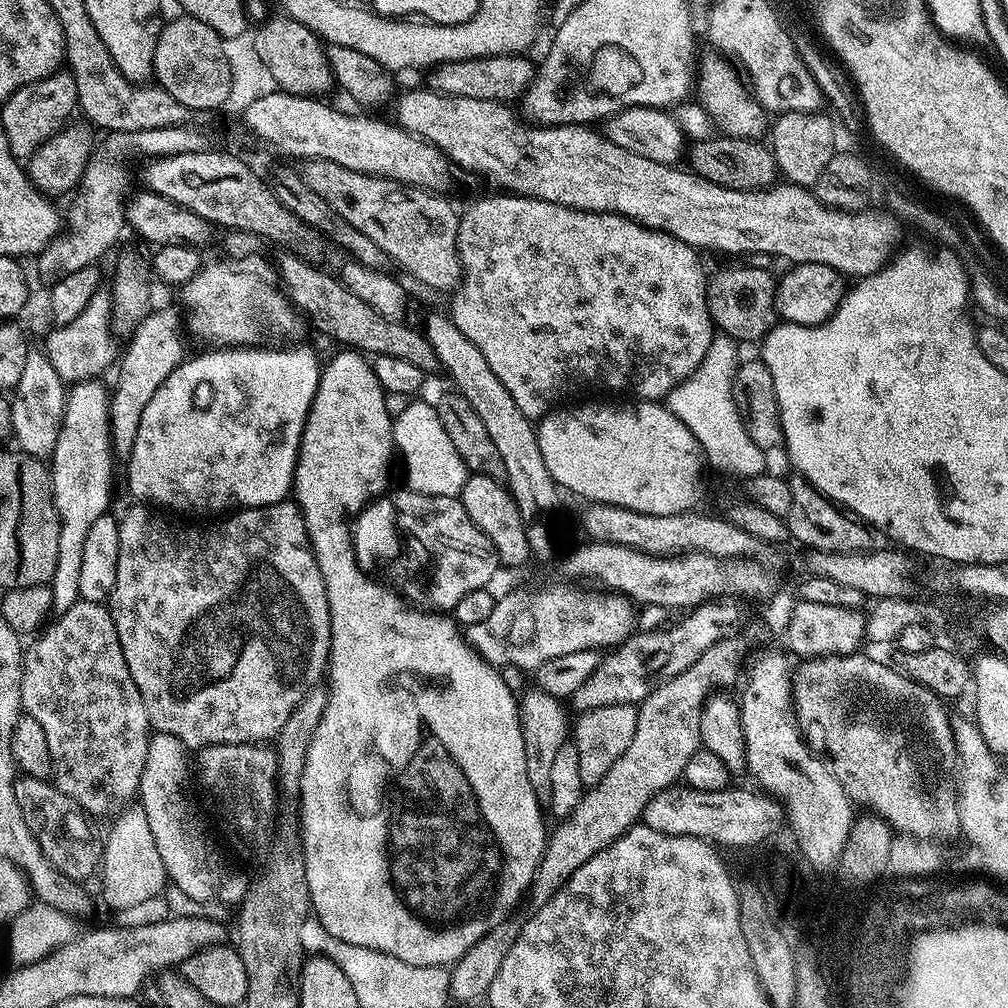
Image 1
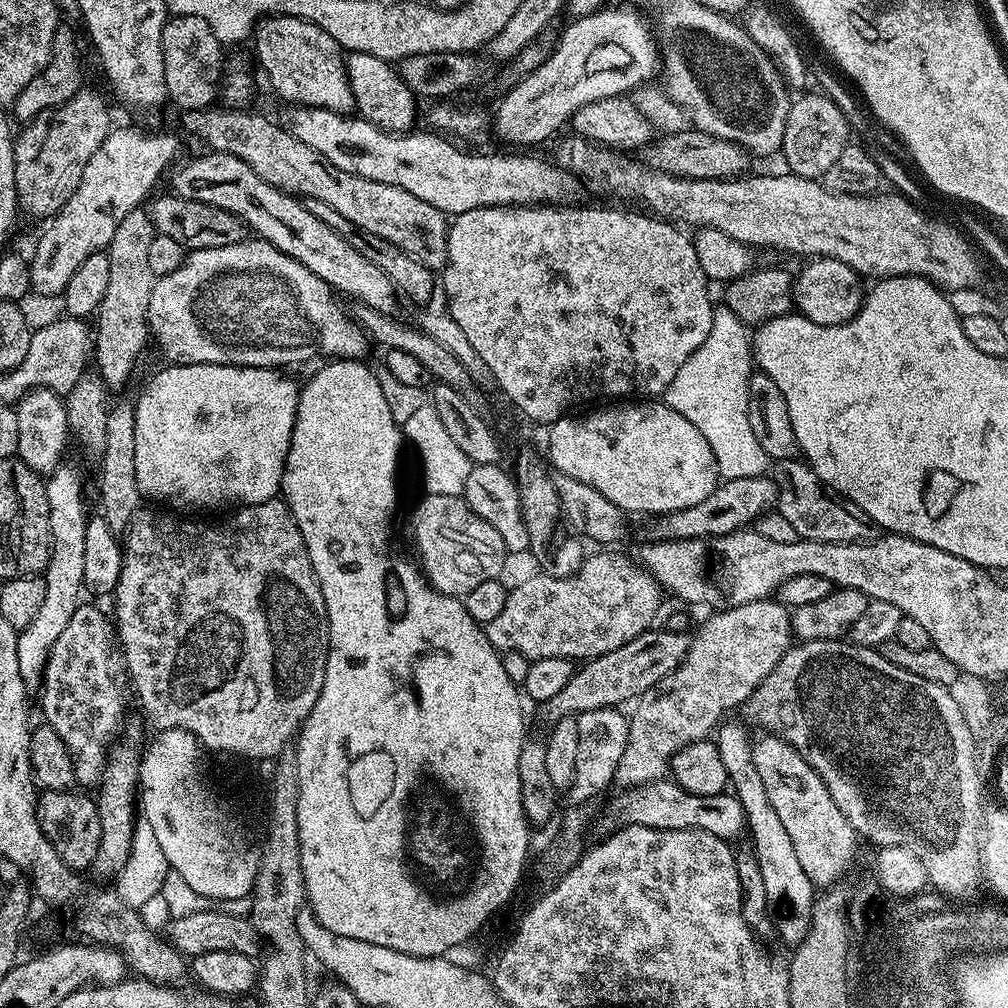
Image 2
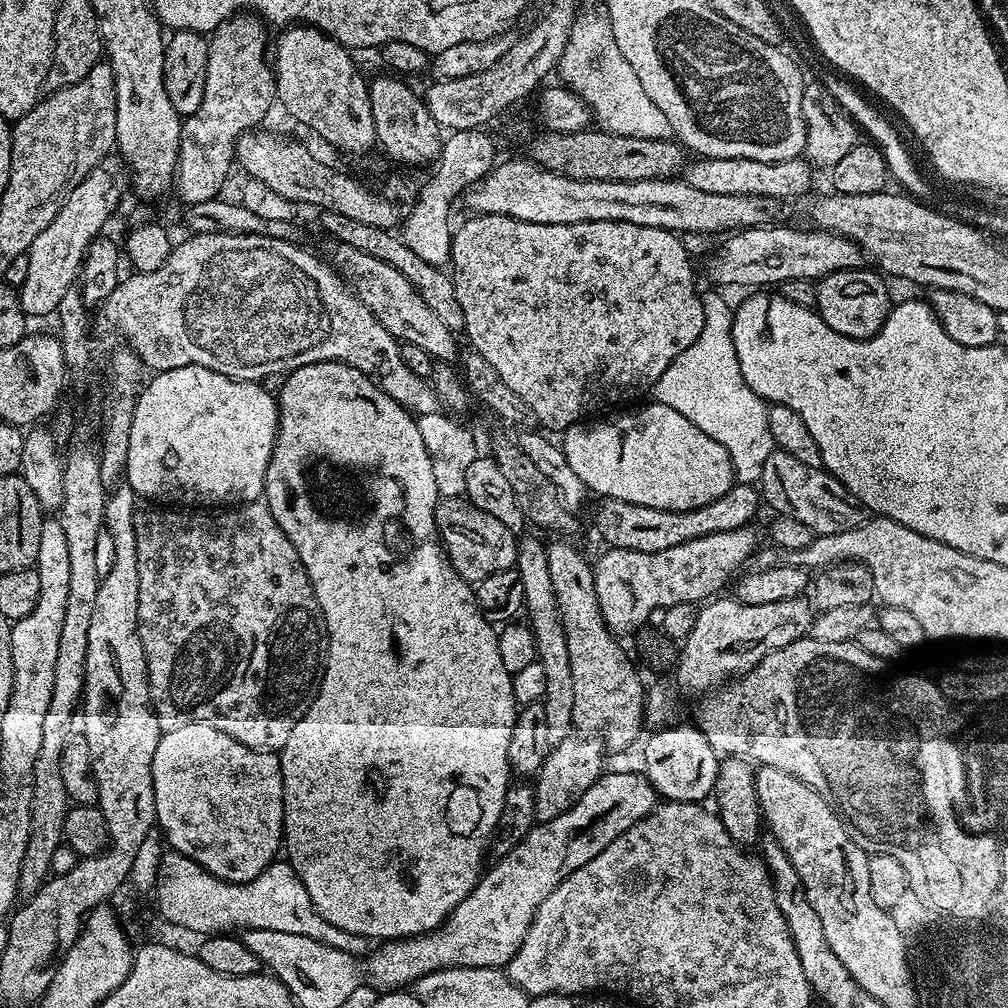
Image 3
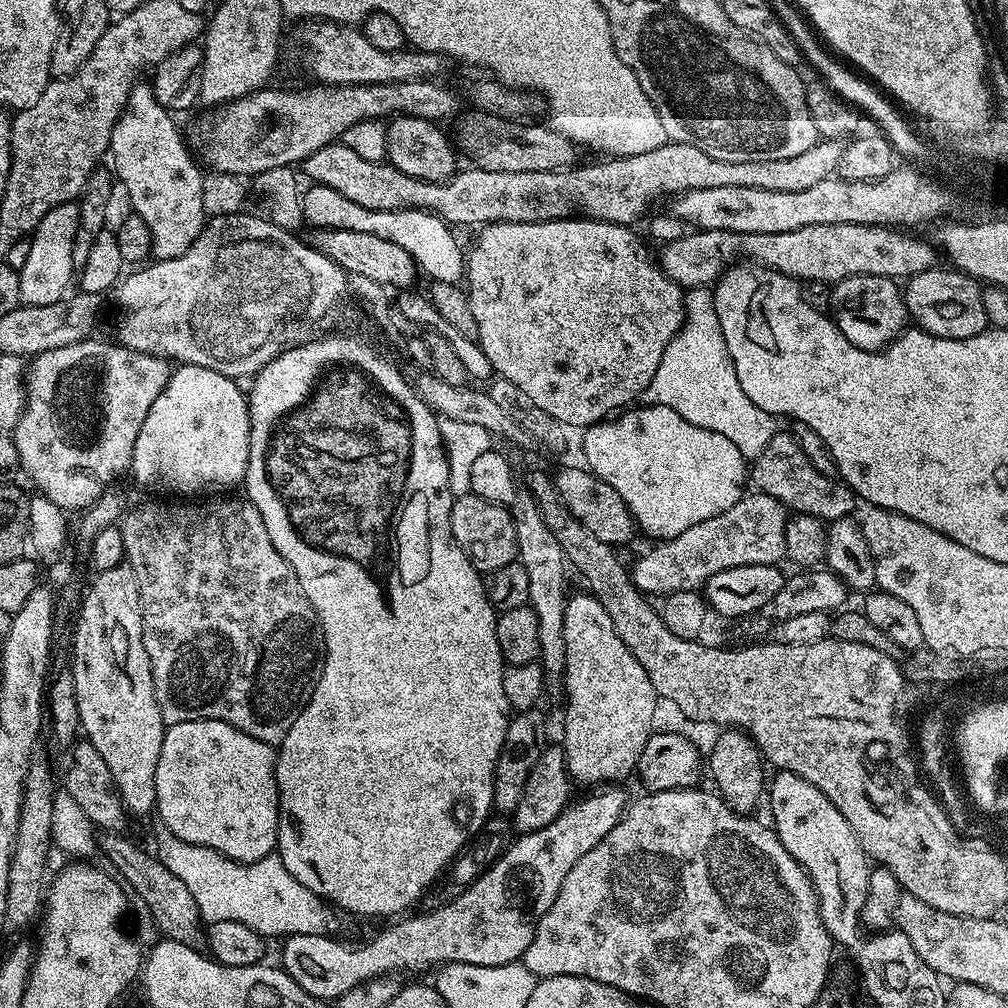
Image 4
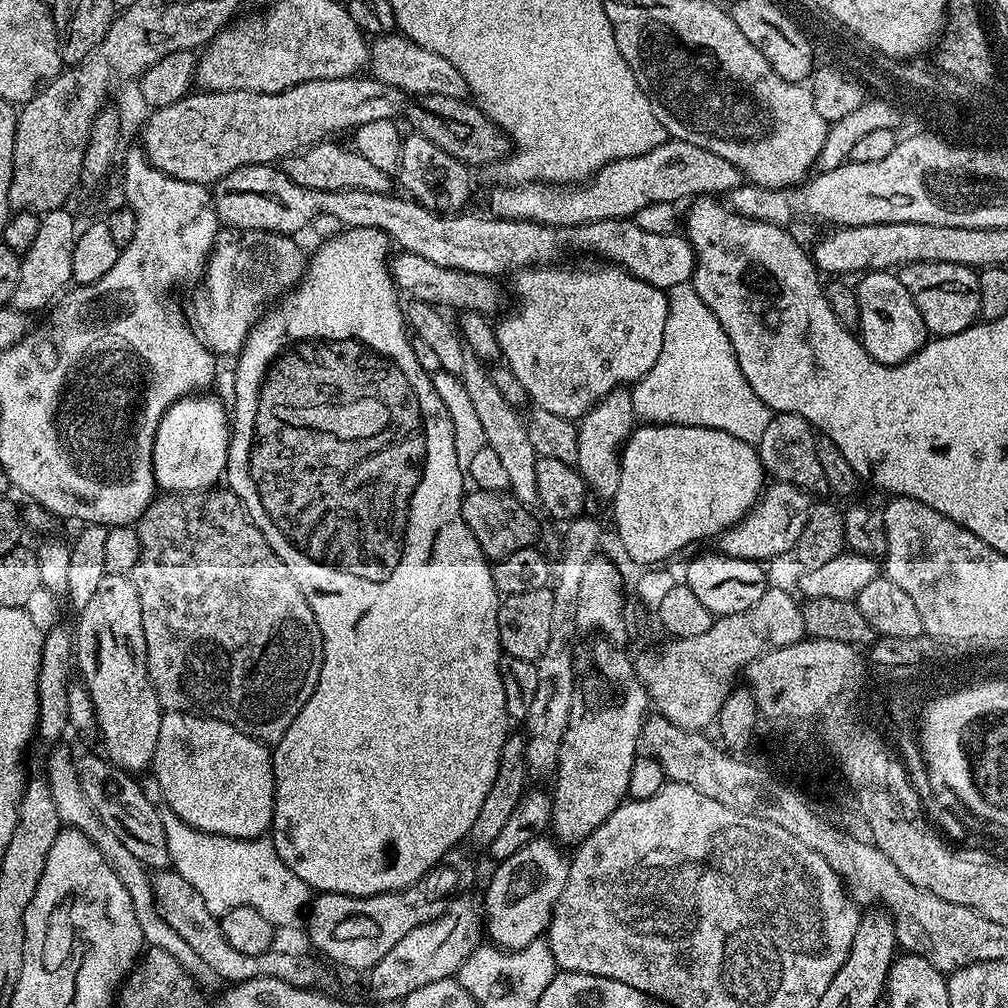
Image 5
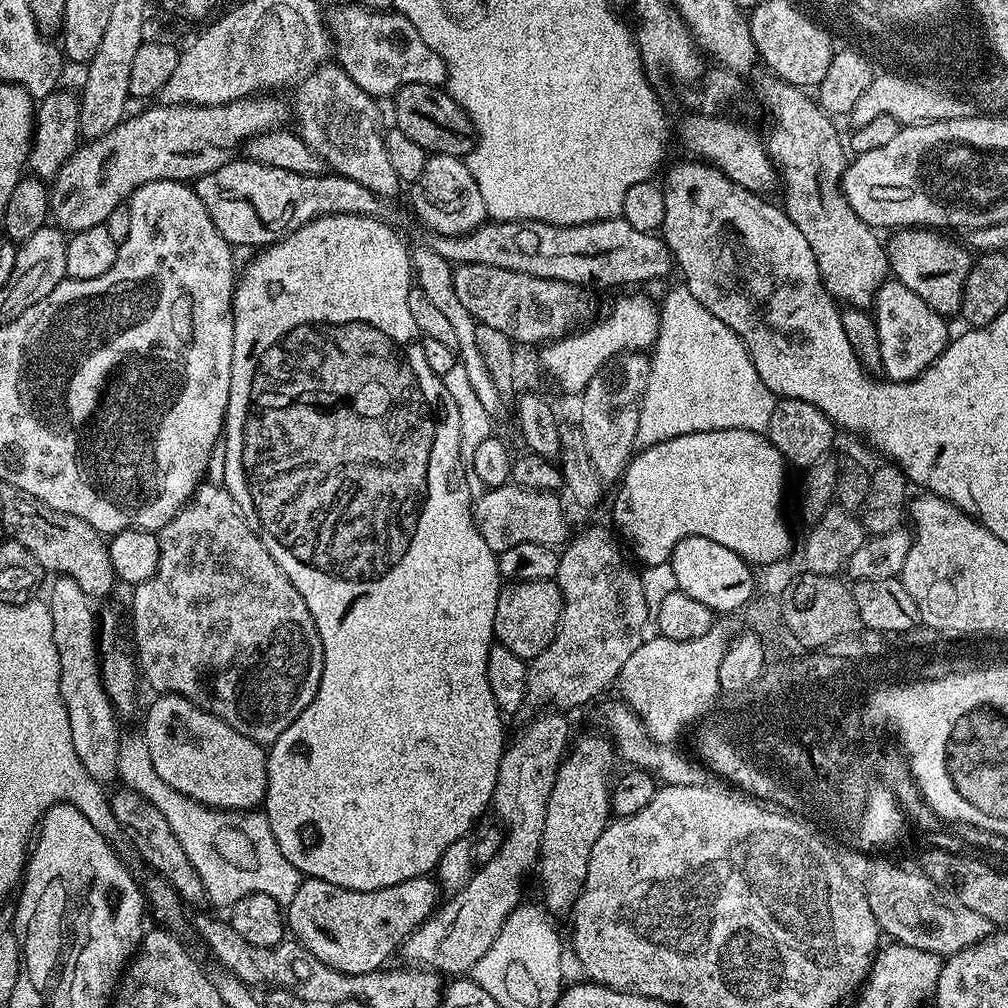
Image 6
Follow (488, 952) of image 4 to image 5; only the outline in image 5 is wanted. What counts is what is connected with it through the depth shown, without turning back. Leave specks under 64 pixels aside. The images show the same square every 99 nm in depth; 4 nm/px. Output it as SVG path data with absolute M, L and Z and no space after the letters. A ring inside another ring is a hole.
M537 838L531 840L518 854L499 861L496 873L482 897L482 915L486 921L486 932L492 935L495 947L513 952L530 946L530 942L541 939L548 931L552 911L558 902L558 894L566 886L569 857L555 839Z

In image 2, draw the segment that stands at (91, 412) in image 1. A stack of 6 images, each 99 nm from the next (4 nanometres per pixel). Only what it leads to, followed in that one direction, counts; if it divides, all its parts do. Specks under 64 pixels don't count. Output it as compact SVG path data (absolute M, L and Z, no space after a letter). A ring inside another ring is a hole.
M60 466L46 482L46 498L48 499L48 538L50 547L48 550L48 564L42 573L46 582L46 599L38 610L38 615L30 626L19 629L16 645L18 646L18 670L22 674L24 687L29 690L39 689L40 681L44 675L44 667L48 661L48 651L52 644L58 642L58 634L66 630L66 622L70 622L74 610L82 603L82 569L84 569L84 539L86 539L86 526L90 519L90 511L84 505L84 484L80 481L80 472L76 468Z

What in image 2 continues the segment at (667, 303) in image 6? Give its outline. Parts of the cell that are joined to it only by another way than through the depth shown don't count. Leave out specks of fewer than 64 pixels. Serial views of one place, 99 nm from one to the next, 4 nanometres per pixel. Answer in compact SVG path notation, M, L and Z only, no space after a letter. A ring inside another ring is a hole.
M716 306L712 310L712 325L706 342L682 362L682 370L674 374L674 382L662 393L663 403L678 410L682 418L694 422L706 442L714 445L716 471L724 480L763 476L770 468L762 442L758 442L754 430L750 430L748 377L753 371L749 329L727 306Z

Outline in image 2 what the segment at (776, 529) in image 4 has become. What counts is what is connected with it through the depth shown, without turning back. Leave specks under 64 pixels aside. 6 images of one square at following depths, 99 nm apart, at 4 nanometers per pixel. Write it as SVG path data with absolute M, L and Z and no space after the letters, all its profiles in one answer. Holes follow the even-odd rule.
M596 550L593 556L592 553L585 555L584 565L573 576L535 574L526 577L521 584L513 583L506 606L494 622L486 625L488 640L496 651L501 654L521 652L529 661L561 656L573 662L587 662L593 656L610 654L610 650L618 650L618 646L649 631L662 597L660 584L639 563L628 561L622 553L612 551L616 550Z

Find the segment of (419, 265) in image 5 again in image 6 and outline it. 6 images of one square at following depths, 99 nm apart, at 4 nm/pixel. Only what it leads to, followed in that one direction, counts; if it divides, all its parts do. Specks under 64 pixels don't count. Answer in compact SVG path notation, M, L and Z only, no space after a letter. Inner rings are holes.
M482 263L457 265L453 271L452 285L458 300L477 323L501 331L520 346L538 346L559 340L570 331L587 325L597 315L594 294L583 285L534 278L533 275Z

